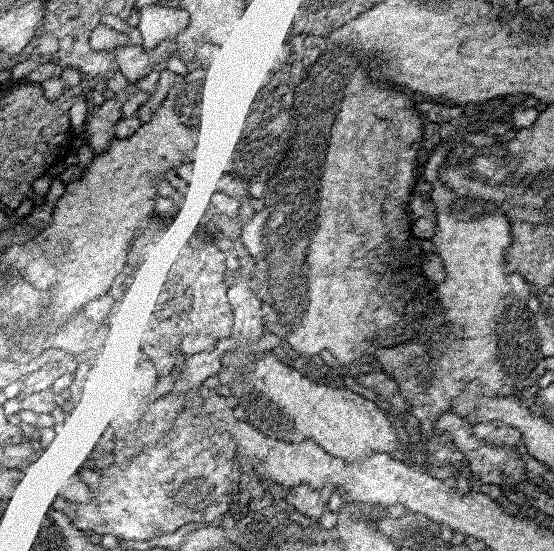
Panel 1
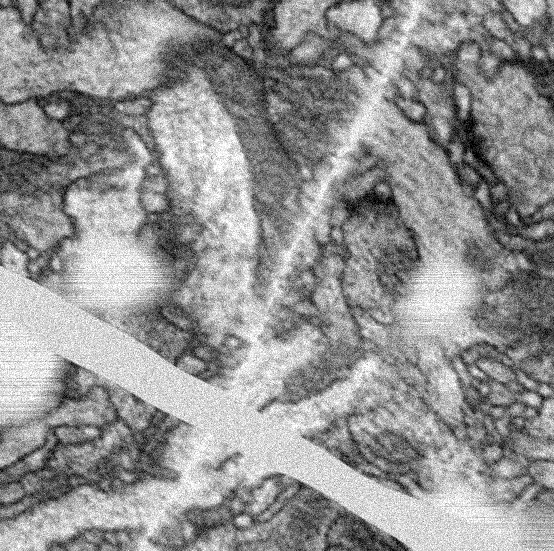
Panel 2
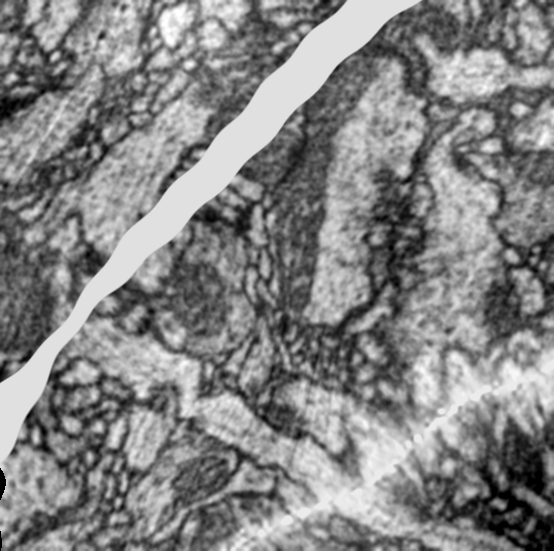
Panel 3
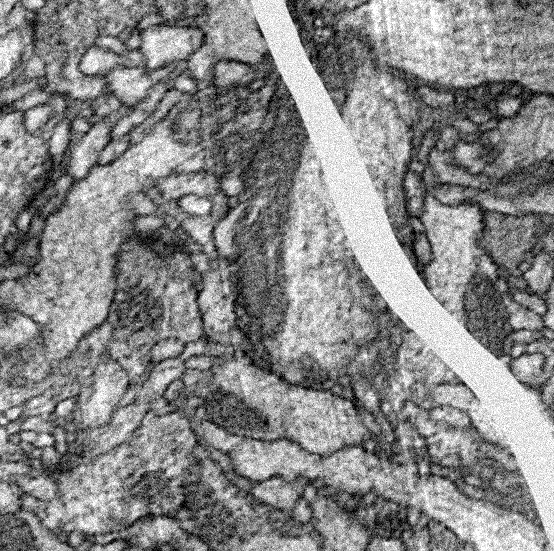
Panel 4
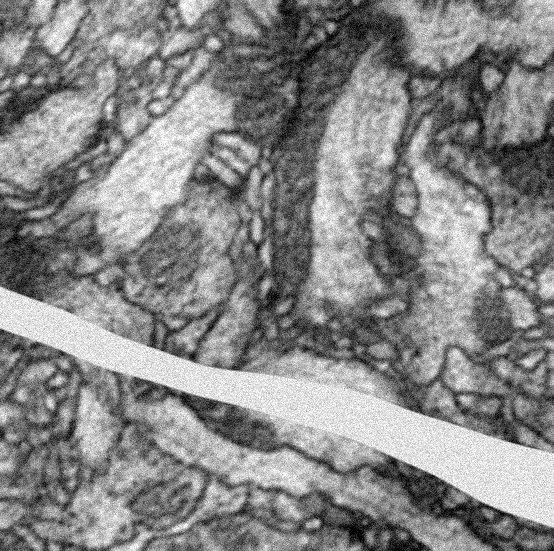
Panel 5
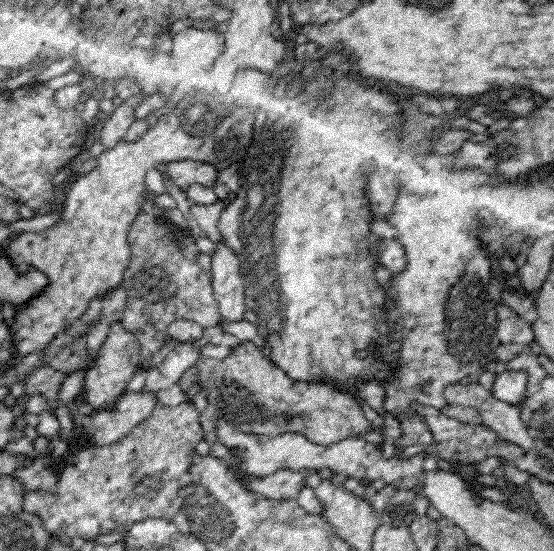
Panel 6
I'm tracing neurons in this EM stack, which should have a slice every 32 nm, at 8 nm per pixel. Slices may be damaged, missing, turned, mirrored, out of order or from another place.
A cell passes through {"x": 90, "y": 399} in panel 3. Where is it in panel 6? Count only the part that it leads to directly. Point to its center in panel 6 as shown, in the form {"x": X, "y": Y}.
{"x": 47, "y": 382}

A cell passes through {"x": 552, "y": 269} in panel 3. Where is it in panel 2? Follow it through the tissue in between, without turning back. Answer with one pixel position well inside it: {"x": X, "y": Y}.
{"x": 13, "y": 262}

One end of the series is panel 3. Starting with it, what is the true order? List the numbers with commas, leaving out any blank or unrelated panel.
3, 5, 2, 1, 4, 6

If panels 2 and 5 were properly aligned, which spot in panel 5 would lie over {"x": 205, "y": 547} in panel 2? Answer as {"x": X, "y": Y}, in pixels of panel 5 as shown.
{"x": 353, "y": 548}

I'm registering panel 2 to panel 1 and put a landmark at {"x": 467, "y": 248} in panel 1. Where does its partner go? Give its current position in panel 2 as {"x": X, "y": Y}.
{"x": 111, "y": 218}

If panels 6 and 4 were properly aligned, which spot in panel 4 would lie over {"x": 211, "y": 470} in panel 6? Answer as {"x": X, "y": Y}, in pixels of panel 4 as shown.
{"x": 209, "y": 471}

